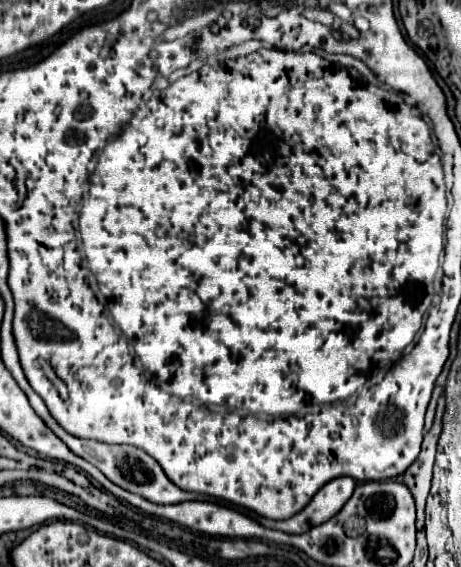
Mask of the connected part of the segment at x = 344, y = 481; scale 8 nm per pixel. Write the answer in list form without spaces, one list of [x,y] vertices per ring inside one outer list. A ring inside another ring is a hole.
[[[341,476],[331,480],[329,484],[325,484],[325,488],[321,488],[321,492],[317,492],[317,496],[313,496],[313,500],[297,516],[291,516],[289,520],[269,520],[263,516],[255,516],[255,518],[267,528],[283,530],[289,534],[303,534],[309,528],[333,518],[351,498],[355,484],[357,482],[351,476]]]

